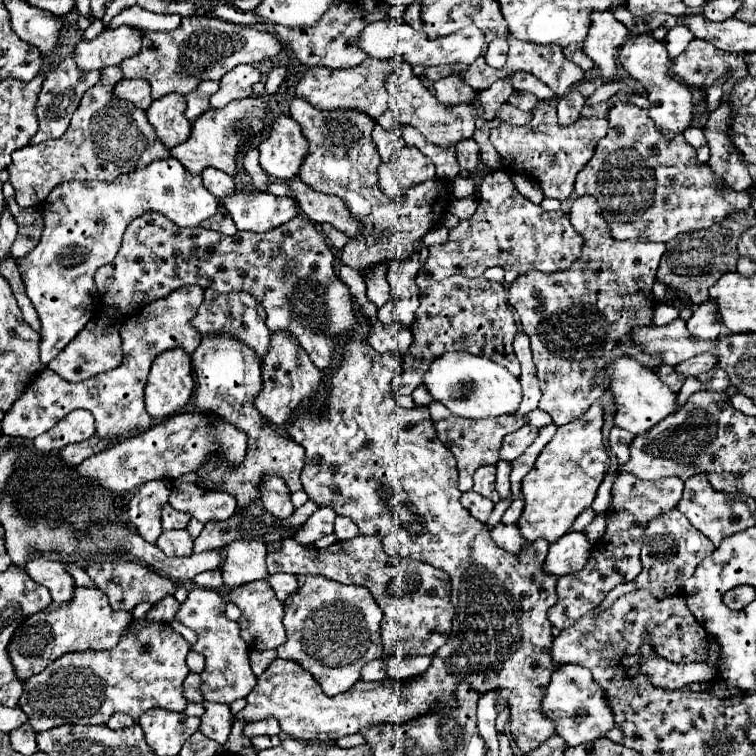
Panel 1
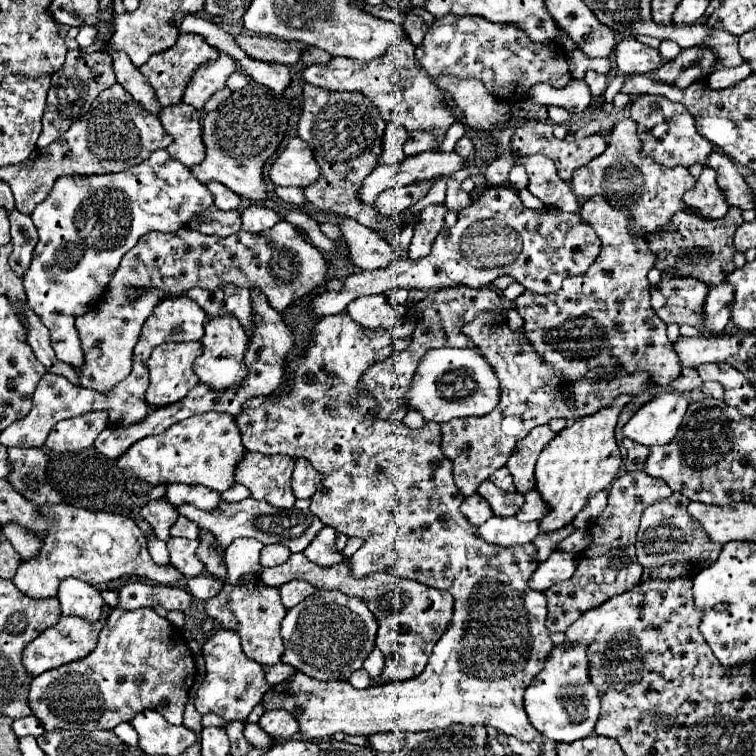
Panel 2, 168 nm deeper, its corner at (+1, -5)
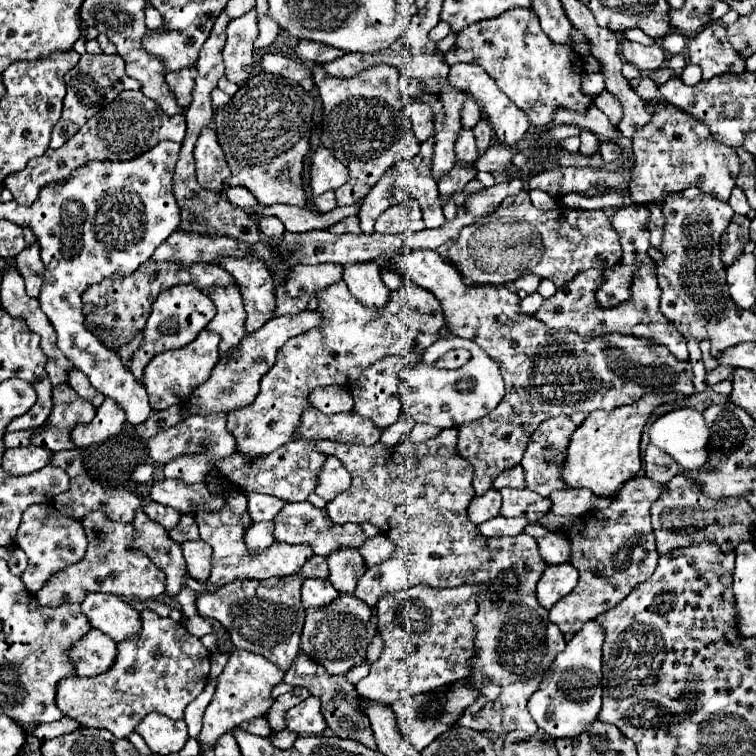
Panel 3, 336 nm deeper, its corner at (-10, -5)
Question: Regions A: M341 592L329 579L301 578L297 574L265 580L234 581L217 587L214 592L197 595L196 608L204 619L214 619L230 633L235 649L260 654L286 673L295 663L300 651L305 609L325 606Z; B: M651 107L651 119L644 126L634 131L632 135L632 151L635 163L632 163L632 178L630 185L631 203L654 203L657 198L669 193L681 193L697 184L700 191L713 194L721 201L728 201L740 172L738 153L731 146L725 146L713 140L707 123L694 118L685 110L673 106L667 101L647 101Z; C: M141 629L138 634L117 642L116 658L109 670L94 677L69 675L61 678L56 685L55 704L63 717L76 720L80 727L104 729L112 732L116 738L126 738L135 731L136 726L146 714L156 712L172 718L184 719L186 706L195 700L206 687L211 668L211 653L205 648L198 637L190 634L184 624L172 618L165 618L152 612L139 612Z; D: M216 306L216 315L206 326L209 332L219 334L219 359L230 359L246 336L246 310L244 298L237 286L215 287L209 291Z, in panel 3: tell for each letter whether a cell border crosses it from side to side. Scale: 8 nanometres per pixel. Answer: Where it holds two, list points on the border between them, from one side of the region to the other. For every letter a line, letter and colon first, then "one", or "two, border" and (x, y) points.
A: two, border (304, 578), (300, 586), (300, 600), (305, 608)
B: one
C: one
D: one

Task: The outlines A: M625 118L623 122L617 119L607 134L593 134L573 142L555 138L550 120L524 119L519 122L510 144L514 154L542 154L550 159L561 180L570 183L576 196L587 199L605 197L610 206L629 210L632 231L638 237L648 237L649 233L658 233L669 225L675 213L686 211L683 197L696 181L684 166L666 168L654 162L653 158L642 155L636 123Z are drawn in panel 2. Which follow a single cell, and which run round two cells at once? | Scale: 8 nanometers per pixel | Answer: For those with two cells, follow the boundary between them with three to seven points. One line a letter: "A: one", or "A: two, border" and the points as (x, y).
A: two, border (607, 134), (606, 148), (585, 165), (577, 167), (571, 173), (570, 182)

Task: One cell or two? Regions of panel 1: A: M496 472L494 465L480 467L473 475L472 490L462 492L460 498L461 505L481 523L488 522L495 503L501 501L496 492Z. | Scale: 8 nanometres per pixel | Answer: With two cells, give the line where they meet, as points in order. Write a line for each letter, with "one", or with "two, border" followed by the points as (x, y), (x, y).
A: two, border (470, 490), (487, 497), (494, 504)

